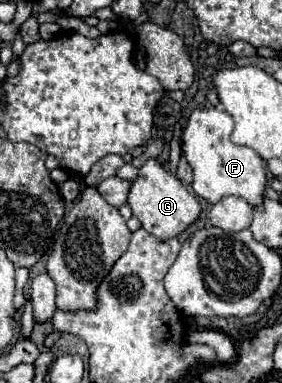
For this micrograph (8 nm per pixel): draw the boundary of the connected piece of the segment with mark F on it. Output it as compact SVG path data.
M218 107L196 109L190 115L182 139L184 139L184 155L194 173L192 189L198 197L206 199L208 203L218 203L228 195L236 195L246 199L252 207L260 209L260 203L264 201L264 193L266 193L264 161L254 149L240 147L230 141L232 127L234 127L234 119Z

